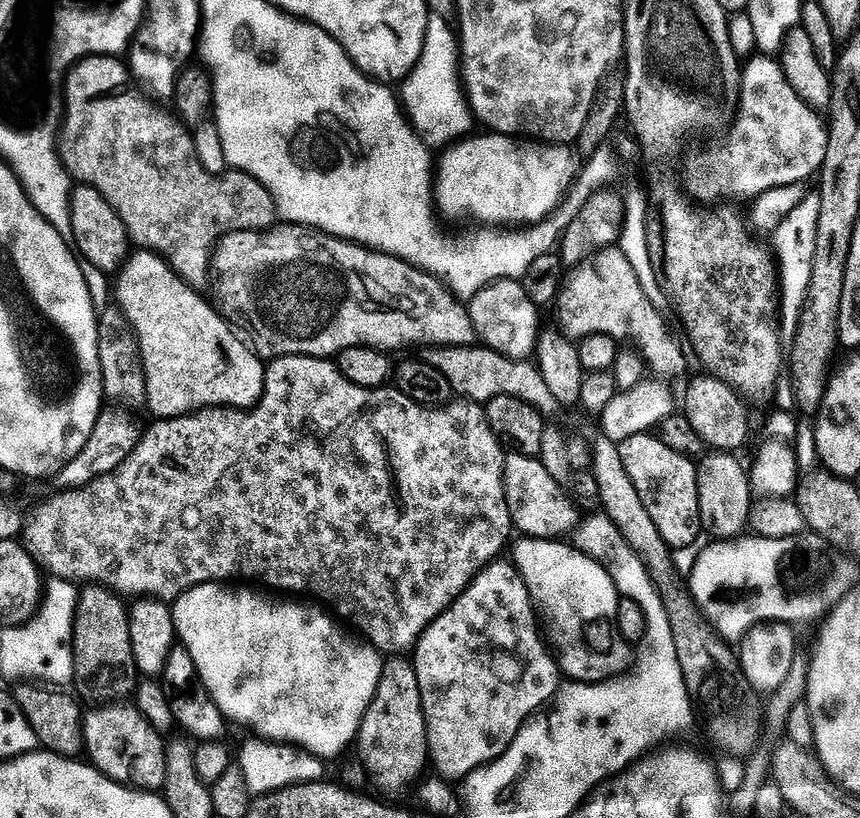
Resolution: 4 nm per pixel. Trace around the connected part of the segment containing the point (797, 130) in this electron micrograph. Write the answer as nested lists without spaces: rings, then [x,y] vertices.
[[[756,54],[748,61],[742,68],[741,90],[744,91],[744,105],[739,120],[740,128],[744,128],[744,168],[732,169],[732,180],[724,180],[724,184],[728,184],[729,192],[736,192],[745,200],[749,199],[752,192],[761,196],[775,187],[810,181],[812,175],[815,177],[821,171],[829,136],[825,121],[820,121],[821,113],[798,96],[775,59]]]

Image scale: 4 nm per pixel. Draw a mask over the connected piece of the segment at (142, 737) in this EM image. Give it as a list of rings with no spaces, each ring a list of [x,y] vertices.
[[[108,702],[104,708],[96,708],[93,712],[83,713],[83,747],[86,749],[87,759],[92,767],[101,772],[103,776],[109,776],[117,784],[125,785],[133,790],[141,792],[159,793],[166,782],[166,740],[161,733],[150,726],[150,722],[140,709],[128,702]]]

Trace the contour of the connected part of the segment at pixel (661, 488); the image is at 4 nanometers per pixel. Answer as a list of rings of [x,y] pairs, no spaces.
[[[656,434],[628,438],[619,446],[622,466],[626,466],[626,474],[630,474],[630,482],[634,482],[634,490],[638,490],[646,514],[654,518],[654,526],[658,526],[665,545],[672,550],[690,546],[702,532],[697,465],[670,445],[663,444]]]

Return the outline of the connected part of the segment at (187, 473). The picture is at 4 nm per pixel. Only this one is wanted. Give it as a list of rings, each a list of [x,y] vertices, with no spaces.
[[[283,356],[267,365],[264,393],[253,407],[247,410],[202,408],[199,412],[176,416],[172,420],[157,419],[155,423],[149,432],[147,430],[141,435],[136,449],[117,469],[80,489],[57,491],[40,504],[42,506],[29,522],[28,529],[23,529],[22,536],[28,551],[45,569],[52,570],[53,577],[73,582],[101,582],[125,597],[147,594],[165,602],[175,602],[183,592],[203,584],[261,580],[265,589],[281,588],[284,594],[309,592],[317,596],[321,605],[331,609],[341,621],[349,620],[361,632],[357,633],[367,643],[379,648],[381,653],[404,654],[468,589],[478,573],[497,559],[504,547],[509,547],[514,536],[514,525],[504,493],[506,452],[488,424],[487,411],[479,404],[456,402],[451,406],[424,407],[409,393],[392,386],[363,388],[355,385],[331,359]]]

